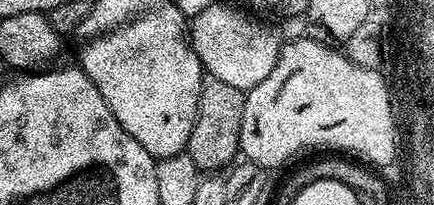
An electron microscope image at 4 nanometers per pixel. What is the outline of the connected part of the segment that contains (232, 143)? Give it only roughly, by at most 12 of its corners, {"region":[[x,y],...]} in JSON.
{"region":[[205,78],[186,148],[201,173],[241,154],[245,92]]}

